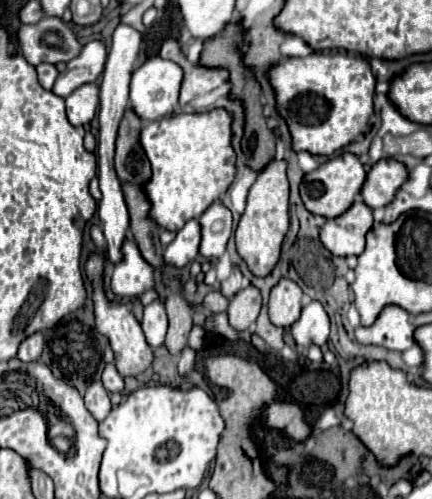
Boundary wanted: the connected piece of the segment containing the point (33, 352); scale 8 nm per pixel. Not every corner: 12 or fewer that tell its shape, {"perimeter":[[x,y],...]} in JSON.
{"perimeter":[[43,333],[21,341],[17,357],[35,361],[45,345]]}

